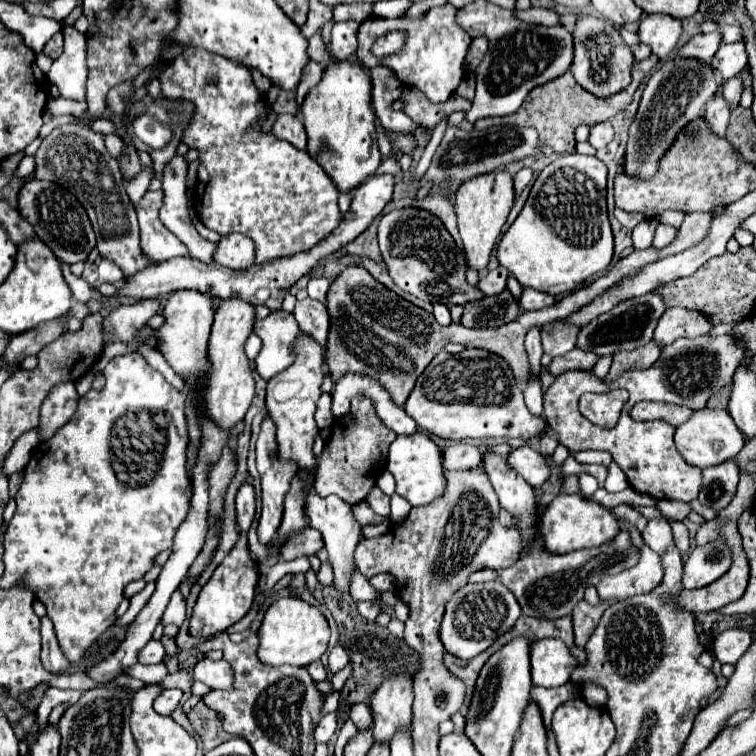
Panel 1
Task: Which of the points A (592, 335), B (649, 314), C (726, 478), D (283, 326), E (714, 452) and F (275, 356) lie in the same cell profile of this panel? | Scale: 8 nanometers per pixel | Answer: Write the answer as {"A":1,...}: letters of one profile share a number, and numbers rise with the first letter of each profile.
{"A":1,"B":1,"C":2,"D":3,"E":4,"F":3}

